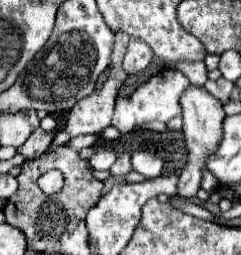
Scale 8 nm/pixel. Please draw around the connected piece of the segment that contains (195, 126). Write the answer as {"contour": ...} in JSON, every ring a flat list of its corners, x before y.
{"contour":[[191,85,183,95,181,95,181,105,183,105,183,135,187,143,187,165,179,177,179,195,181,197,195,197,199,187,201,187,201,175,205,169,205,161,209,155,213,155,219,147,219,141,223,137,223,119,225,119,225,109,217,97,207,93,203,87]]}

